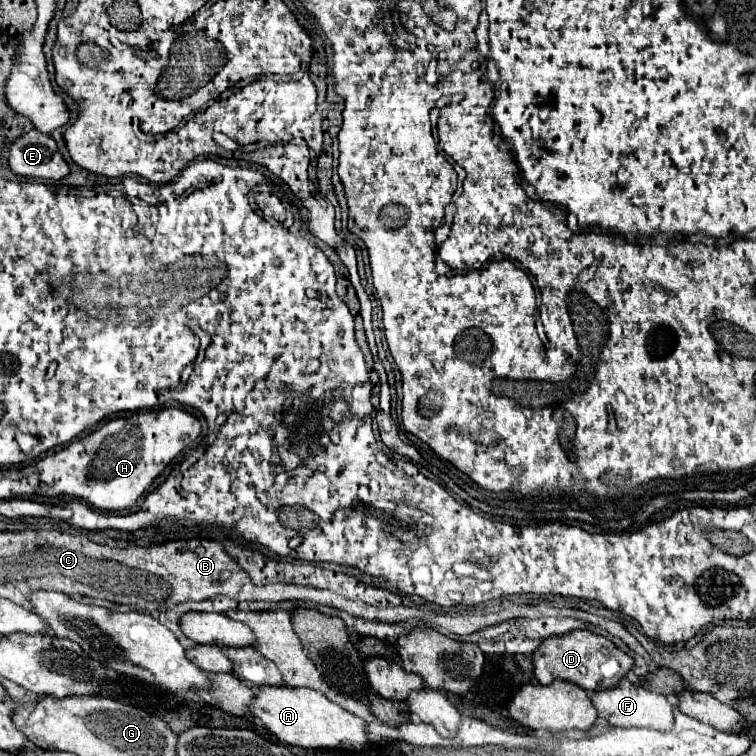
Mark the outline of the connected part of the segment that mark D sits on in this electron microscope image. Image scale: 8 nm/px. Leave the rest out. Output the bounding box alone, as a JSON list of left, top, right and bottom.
[533,631,635,693]

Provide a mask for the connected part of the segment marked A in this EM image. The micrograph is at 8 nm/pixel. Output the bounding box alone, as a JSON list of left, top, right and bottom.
[251,687,371,753]

